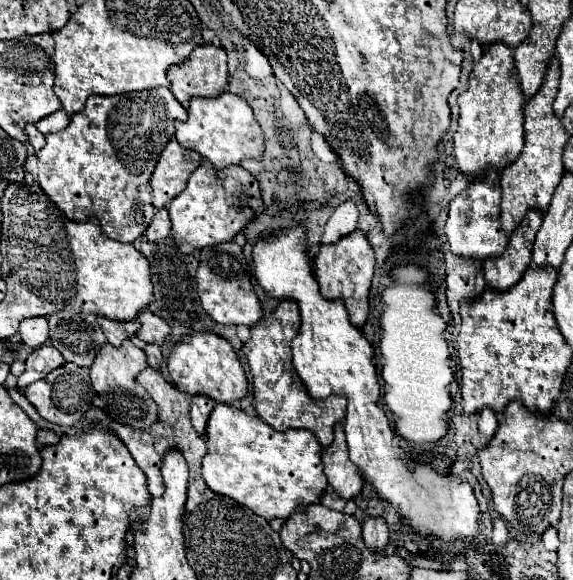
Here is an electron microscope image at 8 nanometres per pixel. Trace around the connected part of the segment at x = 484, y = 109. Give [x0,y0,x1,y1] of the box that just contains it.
[454,42,526,178]

